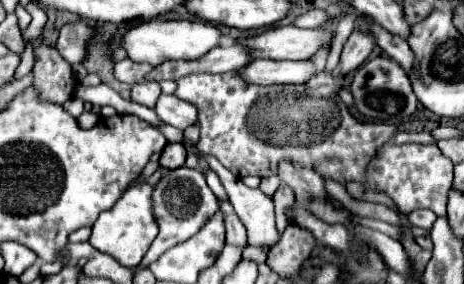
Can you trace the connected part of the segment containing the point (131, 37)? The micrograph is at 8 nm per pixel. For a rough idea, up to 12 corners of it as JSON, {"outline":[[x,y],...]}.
{"outline":[[153,18],[127,28],[129,60],[195,60],[219,44],[209,22]]}

